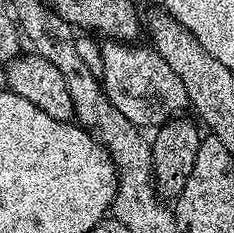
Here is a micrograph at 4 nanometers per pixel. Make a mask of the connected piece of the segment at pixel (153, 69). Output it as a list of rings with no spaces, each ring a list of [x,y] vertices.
[[[105,40],[100,46],[102,69],[99,76],[102,78],[104,93],[110,99],[110,103],[114,103],[114,107],[118,107],[118,111],[122,111],[122,115],[126,115],[130,123],[141,127],[147,127],[147,125],[159,127],[164,122],[171,121],[174,115],[183,114],[189,108],[186,87],[182,87],[182,79],[174,75],[170,63],[166,63],[162,55],[158,55],[156,50],[147,44],[144,44],[145,46],[140,44]]]

